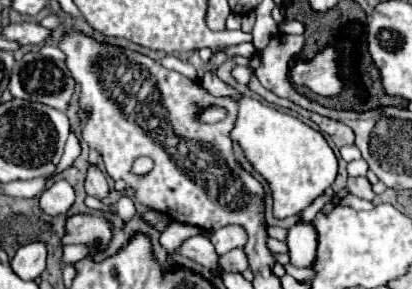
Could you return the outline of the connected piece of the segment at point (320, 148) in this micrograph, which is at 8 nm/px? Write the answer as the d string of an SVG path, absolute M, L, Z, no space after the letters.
M245 42L239 46L225 48L221 52L215 52L211 62L207 64L207 72L201 78L201 86L213 94L213 96L229 96L237 100L239 112L235 126L231 130L231 140L237 142L245 154L245 158L251 162L251 166L267 180L271 196L273 196L273 216L275 218L287 218L299 214L303 208L307 208L319 194L323 194L337 176L337 158L327 144L327 140L321 136L321 132L313 130L311 126L303 124L299 118L279 112L275 106L249 98L241 94L239 90L231 88L229 84L223 84L215 74L215 64L221 64L221 58L231 58L237 54L237 48L247 48L247 56L255 54L253 44Z

